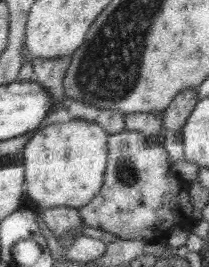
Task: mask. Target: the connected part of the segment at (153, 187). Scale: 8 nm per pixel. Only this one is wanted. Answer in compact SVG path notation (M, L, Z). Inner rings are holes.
M123 130L121 133L109 135L108 156L103 185L95 198L88 204L78 208L83 224L96 227L120 237L120 239L143 239L149 243L166 241L170 230L189 221L191 217L189 184L183 182L171 169L167 150L162 143L151 141L140 131Z

